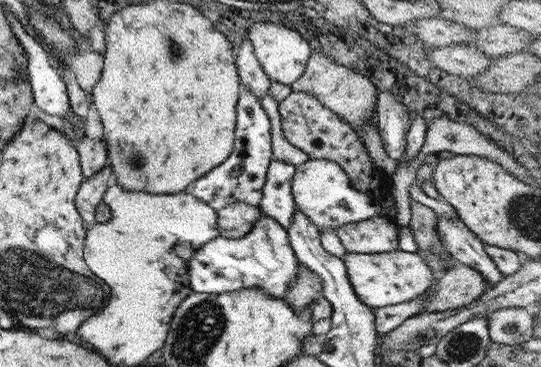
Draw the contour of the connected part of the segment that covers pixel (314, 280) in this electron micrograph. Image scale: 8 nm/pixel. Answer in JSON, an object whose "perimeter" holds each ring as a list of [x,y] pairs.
{"perimeter":[[[303,264],[297,266],[296,278],[286,290],[286,304],[294,312],[306,309],[322,293],[322,280]]]}

